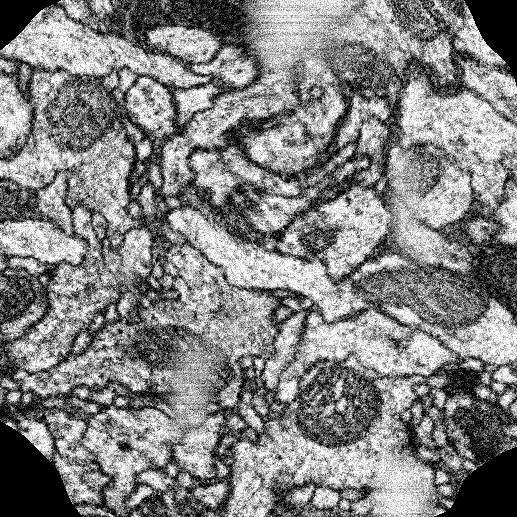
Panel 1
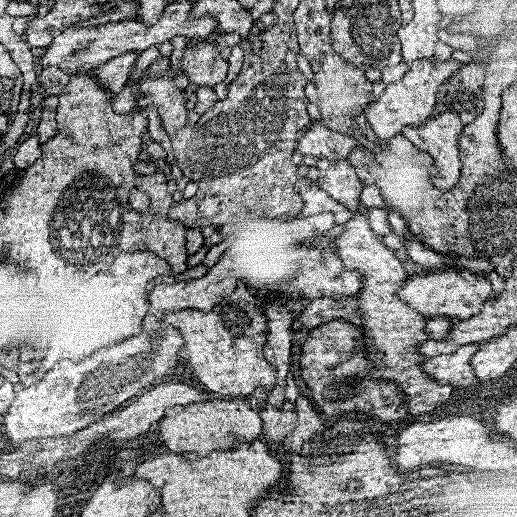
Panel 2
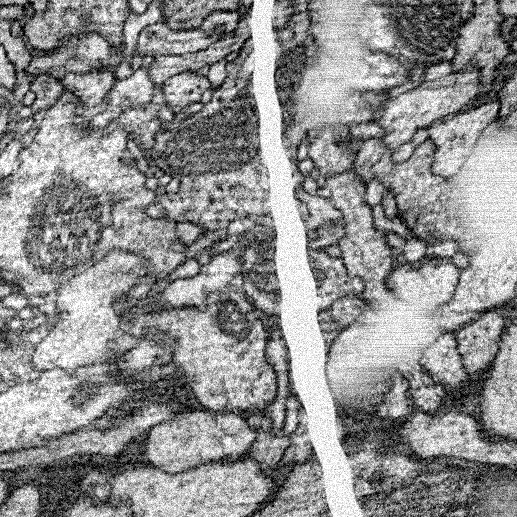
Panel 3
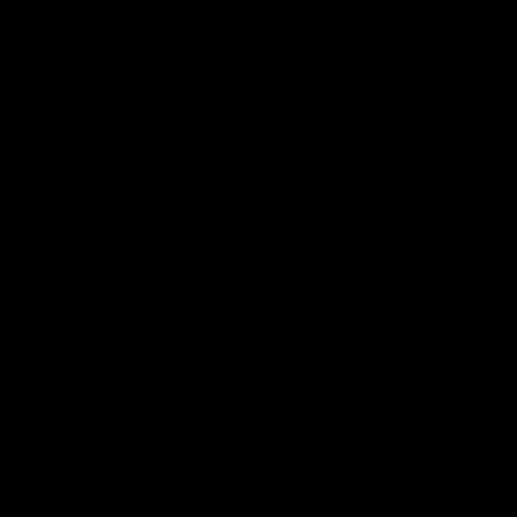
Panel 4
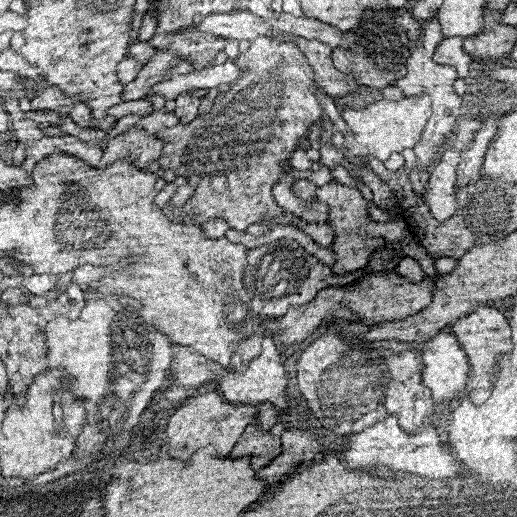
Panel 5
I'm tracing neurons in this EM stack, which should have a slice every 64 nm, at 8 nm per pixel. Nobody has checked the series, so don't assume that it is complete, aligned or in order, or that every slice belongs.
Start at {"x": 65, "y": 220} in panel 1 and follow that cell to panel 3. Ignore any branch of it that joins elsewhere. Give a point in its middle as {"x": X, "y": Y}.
{"x": 460, "y": 132}

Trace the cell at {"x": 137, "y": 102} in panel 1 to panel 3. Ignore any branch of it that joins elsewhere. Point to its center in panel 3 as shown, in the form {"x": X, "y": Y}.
{"x": 433, "y": 283}

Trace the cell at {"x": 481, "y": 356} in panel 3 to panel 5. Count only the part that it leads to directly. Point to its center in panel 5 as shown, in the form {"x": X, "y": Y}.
{"x": 486, "y": 334}

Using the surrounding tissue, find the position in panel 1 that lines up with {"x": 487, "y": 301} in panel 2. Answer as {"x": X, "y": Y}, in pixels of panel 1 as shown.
{"x": 147, "y": 83}

